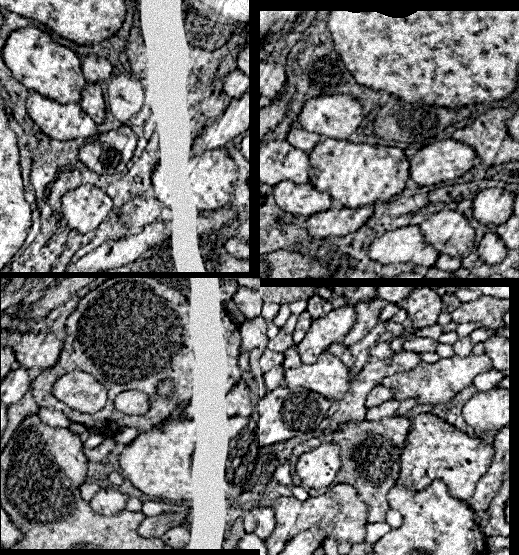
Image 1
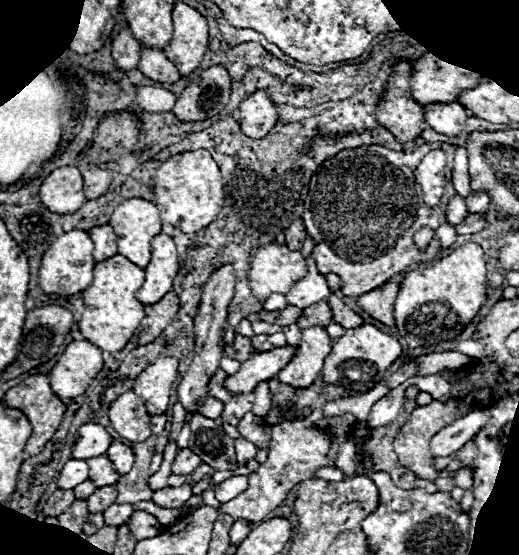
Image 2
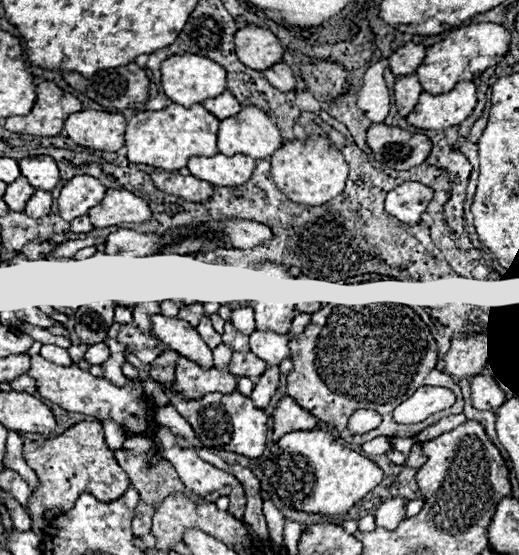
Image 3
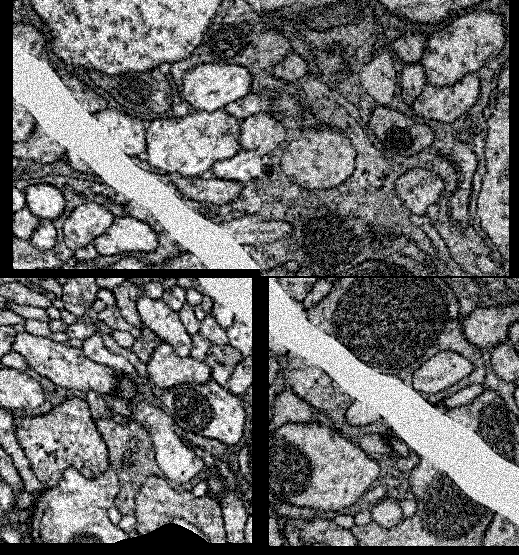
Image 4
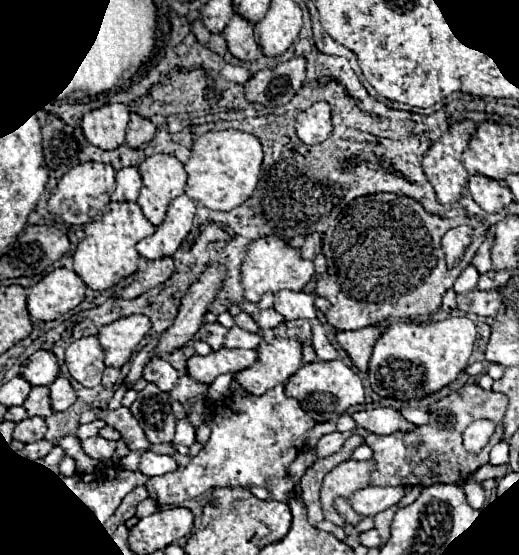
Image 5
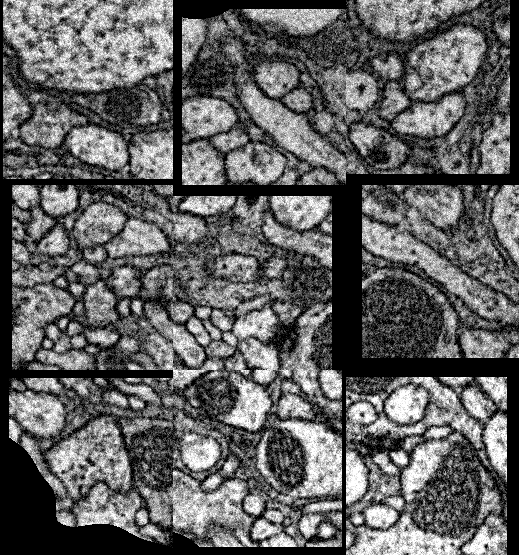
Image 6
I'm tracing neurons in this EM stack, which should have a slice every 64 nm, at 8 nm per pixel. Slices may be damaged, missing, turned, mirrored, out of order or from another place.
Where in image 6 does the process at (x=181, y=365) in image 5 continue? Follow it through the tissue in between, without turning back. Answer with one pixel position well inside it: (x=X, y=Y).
(x=156, y=311)

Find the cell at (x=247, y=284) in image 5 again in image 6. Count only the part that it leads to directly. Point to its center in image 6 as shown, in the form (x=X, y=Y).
(x=264, y=323)

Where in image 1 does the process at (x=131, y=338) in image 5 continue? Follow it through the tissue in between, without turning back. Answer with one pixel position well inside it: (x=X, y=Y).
(x=404, y=244)

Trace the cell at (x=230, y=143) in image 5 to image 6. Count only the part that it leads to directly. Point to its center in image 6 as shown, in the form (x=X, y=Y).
(x=299, y=202)

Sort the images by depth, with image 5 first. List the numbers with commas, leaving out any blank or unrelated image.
5, 2, 3, 4, 1, 6

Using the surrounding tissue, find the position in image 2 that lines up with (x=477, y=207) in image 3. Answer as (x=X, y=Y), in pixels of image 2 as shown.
(x=296, y=54)

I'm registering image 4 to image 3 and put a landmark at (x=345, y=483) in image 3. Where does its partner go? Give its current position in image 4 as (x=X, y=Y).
(x=340, y=475)

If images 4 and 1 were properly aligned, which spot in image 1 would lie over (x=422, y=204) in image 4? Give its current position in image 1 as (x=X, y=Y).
(x=85, y=220)

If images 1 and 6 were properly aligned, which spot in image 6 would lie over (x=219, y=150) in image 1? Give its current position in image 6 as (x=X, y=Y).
(x=310, y=166)

